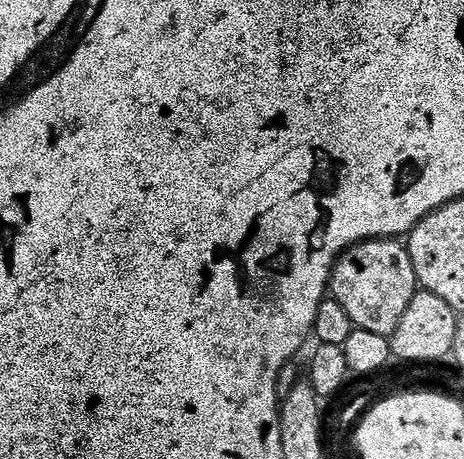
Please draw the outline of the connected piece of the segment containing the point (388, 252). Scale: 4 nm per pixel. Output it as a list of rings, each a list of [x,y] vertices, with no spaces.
[[[365,238],[359,244],[339,253],[330,277],[330,296],[346,310],[353,325],[362,330],[370,330],[370,334],[393,337],[402,322],[402,314],[410,306],[410,302],[418,291],[418,281],[414,262],[410,258],[407,247],[396,238]]]

